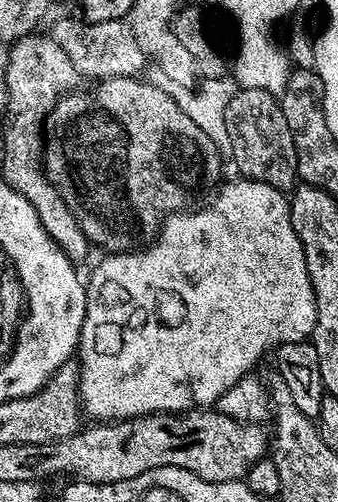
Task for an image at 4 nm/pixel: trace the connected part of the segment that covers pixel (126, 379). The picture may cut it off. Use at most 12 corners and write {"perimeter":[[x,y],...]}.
{"perimeter":[[235,177],[86,280],[95,421],[218,404],[317,305]]}

